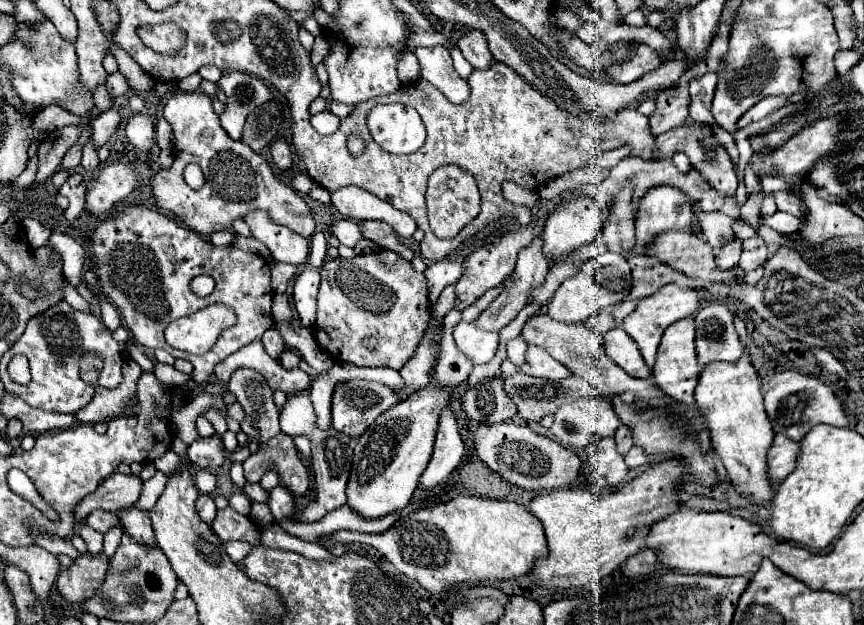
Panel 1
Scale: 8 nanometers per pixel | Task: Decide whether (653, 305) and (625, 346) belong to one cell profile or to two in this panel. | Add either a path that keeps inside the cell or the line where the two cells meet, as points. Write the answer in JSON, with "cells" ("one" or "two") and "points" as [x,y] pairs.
{"cells":"two","points":[[622,326],[627,335],[639,346],[645,363],[652,368]]}

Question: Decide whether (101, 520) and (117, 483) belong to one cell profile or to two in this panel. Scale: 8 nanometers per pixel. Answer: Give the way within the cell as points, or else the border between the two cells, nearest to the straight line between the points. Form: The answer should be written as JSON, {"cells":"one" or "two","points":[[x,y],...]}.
{"cells":"two","points":[[83,523],[83,521],[89,516],[89,513],[92,513],[97,509],[118,512]]}

